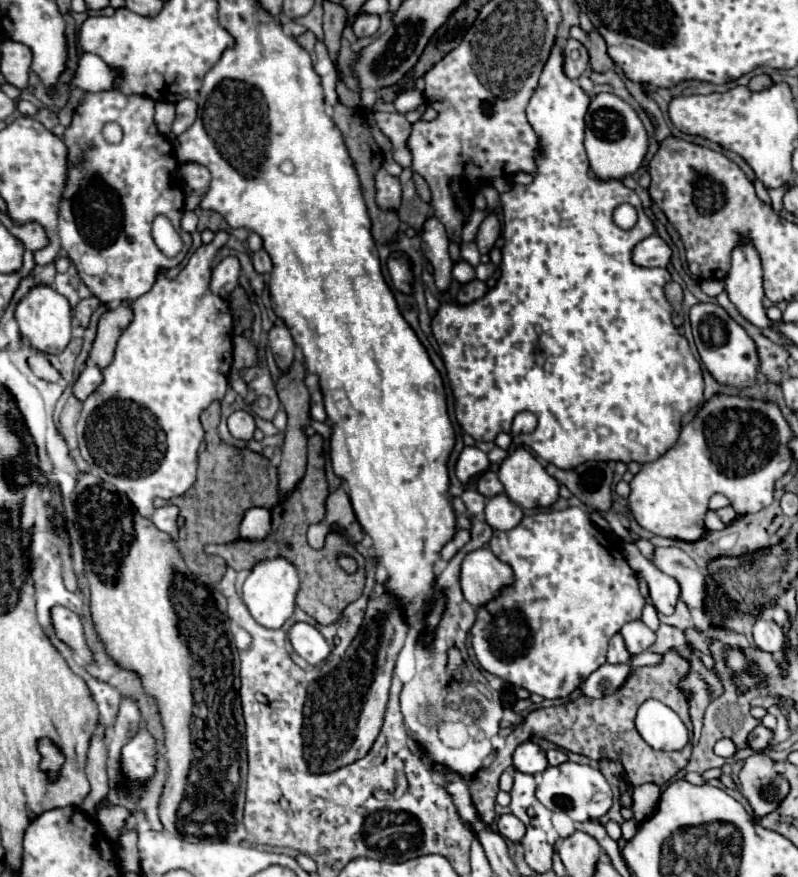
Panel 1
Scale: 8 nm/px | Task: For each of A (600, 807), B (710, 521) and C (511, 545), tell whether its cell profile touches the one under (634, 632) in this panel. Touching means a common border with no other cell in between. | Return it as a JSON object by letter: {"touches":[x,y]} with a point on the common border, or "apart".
{"A":"apart","B":"apart","C":{"touches":[628,623]}}

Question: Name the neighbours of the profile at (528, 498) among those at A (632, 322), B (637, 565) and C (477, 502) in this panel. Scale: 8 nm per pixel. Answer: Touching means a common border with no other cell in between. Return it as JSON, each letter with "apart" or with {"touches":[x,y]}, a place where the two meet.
{"A":{"touches":[532,453]},"B":"apart","C":"apart"}

